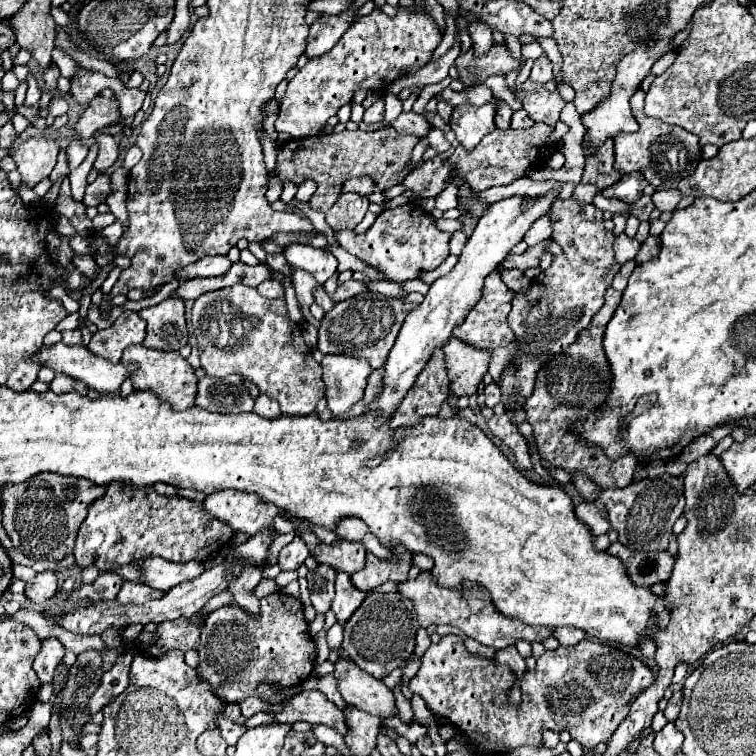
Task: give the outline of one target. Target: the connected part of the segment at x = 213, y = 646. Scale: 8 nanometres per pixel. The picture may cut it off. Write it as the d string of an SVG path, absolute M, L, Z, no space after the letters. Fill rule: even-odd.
M278 591L262 599L260 615L254 617L236 605L212 611L202 627L198 675L210 683L216 697L228 703L256 697L258 683L298 687L314 669L314 639L308 633L302 609L304 605L298 599Z

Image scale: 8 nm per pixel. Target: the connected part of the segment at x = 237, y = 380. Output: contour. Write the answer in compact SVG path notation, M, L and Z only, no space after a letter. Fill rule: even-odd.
M228 375L224 379L204 377L198 383L196 405L210 413L248 413L254 407L244 379L240 375Z

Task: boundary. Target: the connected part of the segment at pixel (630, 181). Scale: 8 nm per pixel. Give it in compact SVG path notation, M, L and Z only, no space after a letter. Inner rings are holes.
M624 175L618 183L604 189L604 195L607 198L622 199L626 203L634 203L642 197L642 191L646 185L648 183L646 183L646 179L642 179L642 175Z

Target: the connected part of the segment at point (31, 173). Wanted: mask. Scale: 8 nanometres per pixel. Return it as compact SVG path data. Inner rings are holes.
M30 137L12 151L12 159L18 165L22 181L34 187L38 181L48 177L56 165L60 145L48 137Z

